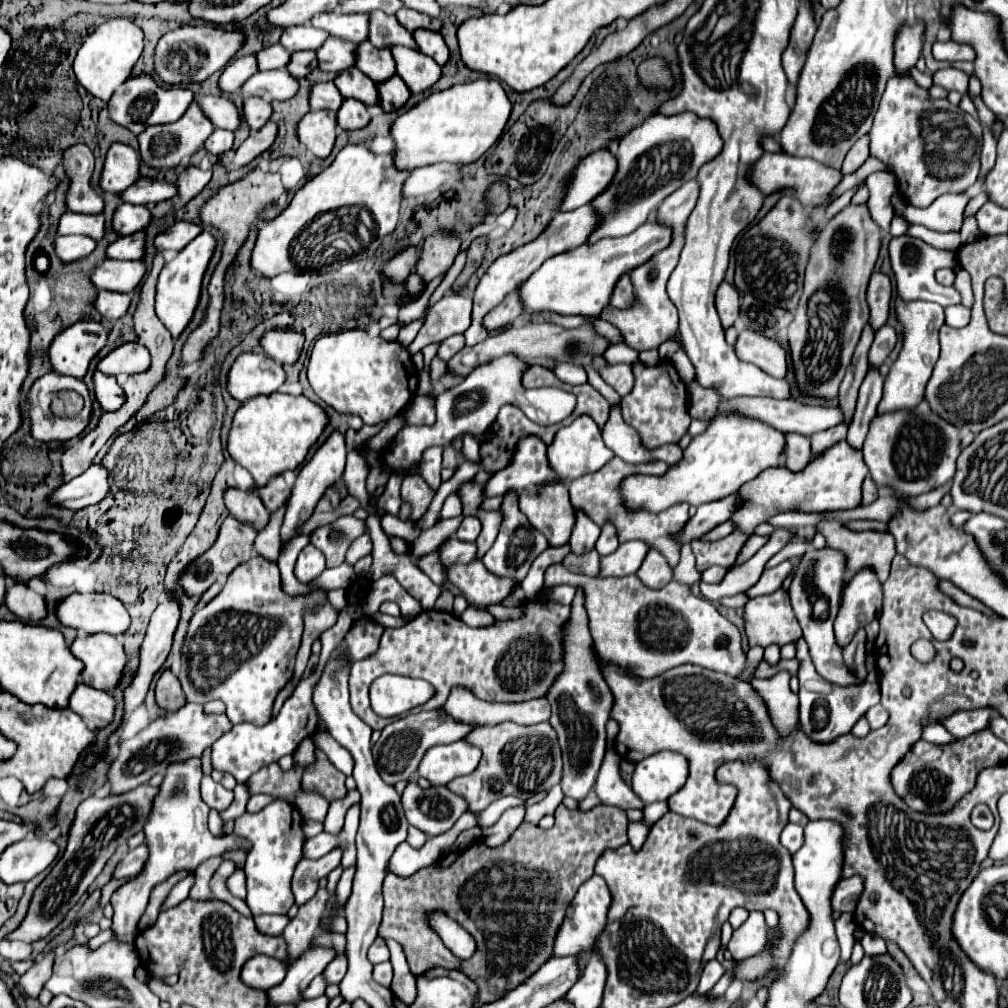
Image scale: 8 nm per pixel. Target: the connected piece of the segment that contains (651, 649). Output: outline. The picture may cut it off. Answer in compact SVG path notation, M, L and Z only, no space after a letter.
M557 563L545 571L544 585L560 584L583 587L589 631L597 653L605 661L613 661L639 677L655 677L685 663L707 667L731 677L737 677L745 667L739 629L719 615L707 599L695 597L685 583L673 579L661 589L649 589L637 575L599 579L571 573L567 567Z

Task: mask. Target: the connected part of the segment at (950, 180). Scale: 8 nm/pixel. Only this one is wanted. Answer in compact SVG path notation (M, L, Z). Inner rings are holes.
M917 19L915 25L903 23L899 27L899 33L895 35L895 45L893 45L895 75L887 81L887 89L885 89L879 109L875 113L873 129L869 131L871 155L893 167L893 171L897 175L897 183L899 183L899 193L903 193L913 207L929 207L939 195L945 195L945 193L965 193L977 181L979 153L981 153L981 143L983 143L983 129L981 129L979 121L975 121L971 115L967 115L959 107L951 105L947 99L943 99L941 109L937 109L935 107L937 101L933 101L929 97L927 89L921 89L909 77L911 67L921 57L923 33L925 33L925 23L921 19Z

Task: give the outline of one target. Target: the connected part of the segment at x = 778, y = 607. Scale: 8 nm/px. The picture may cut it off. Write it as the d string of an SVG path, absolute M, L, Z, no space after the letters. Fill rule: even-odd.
M781 587L769 595L753 597L745 605L745 633L749 647L769 647L795 643L801 637L801 627L791 609L789 593Z

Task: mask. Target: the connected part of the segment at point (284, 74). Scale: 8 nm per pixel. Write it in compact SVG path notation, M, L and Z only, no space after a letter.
M259 71L241 89L243 97L261 97L267 101L287 101L299 91L297 79L287 71Z

